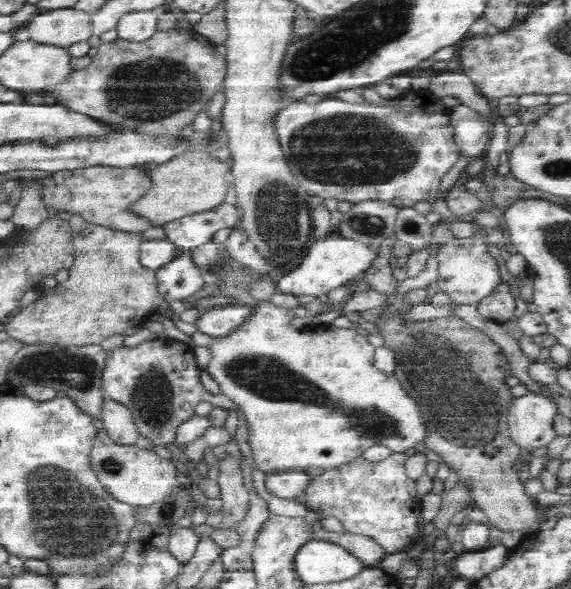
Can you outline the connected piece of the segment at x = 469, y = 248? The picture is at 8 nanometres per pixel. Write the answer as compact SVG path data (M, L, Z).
M475 236L469 239L455 238L438 251L438 284L451 301L460 306L476 306L500 283L499 267L486 250L486 245Z

